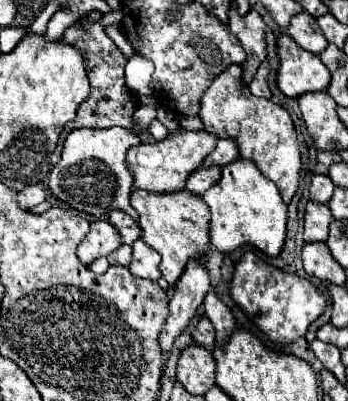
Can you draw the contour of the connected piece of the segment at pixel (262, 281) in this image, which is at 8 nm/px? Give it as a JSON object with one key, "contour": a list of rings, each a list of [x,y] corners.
{"contour":[[[247,250],[235,266],[231,296],[245,310],[245,314],[251,316],[255,324],[277,344],[289,344],[303,336],[309,324],[327,308],[327,298],[315,284],[267,264],[257,256],[255,250]]]}

